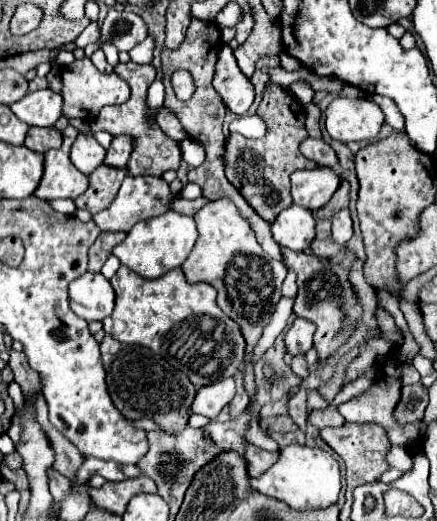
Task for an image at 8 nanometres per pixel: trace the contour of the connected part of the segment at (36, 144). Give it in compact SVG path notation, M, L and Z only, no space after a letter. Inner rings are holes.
M29 128L27 138L25 138L25 146L29 150L45 154L51 148L59 148L61 140L63 140L63 136L55 128Z

